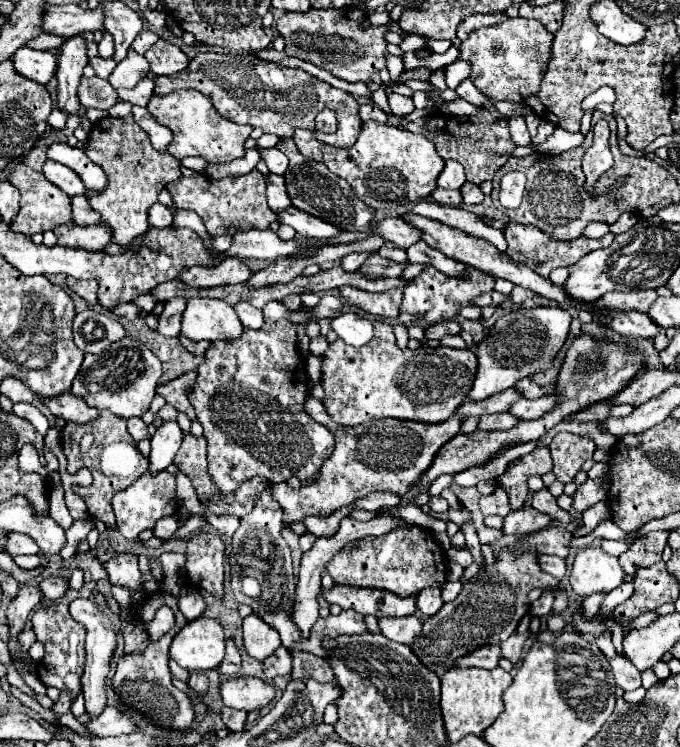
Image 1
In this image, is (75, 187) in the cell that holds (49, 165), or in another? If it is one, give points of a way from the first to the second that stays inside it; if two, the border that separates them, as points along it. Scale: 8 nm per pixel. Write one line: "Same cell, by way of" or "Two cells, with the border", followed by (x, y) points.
Same cell, by way of (73, 188)

